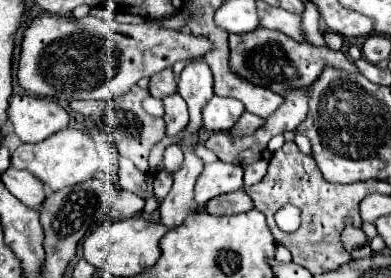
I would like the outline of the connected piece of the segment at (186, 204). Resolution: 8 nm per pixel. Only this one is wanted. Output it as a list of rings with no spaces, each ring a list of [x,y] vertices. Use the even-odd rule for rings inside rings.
[[[188,136],[182,140],[180,148],[184,152],[184,166],[174,174],[174,186],[160,206],[162,222],[168,230],[178,228],[184,222],[184,218],[192,212],[192,208],[198,208],[198,204],[194,202],[194,182],[202,172],[204,164],[192,152],[196,142],[198,142],[198,136]],[[186,150],[192,154],[190,158],[186,156]]]

